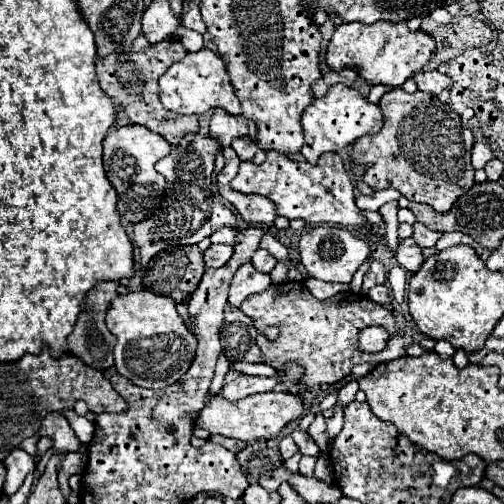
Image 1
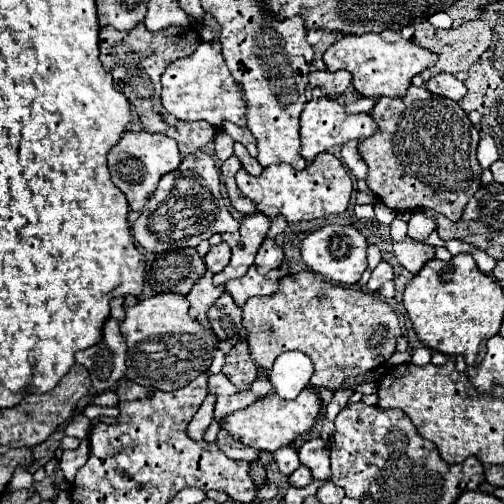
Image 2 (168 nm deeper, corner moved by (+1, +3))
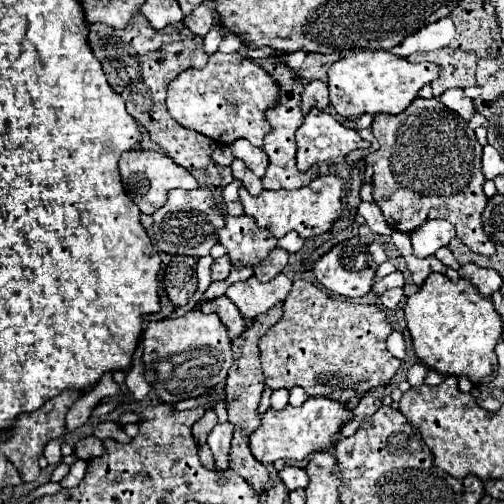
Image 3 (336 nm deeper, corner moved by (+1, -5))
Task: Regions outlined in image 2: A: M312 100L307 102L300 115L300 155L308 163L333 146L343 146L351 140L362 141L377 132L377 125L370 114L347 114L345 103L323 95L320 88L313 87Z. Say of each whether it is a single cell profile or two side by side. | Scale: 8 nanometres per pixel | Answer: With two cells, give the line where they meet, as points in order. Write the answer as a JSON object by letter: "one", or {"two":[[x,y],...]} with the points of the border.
{"A":"one"}

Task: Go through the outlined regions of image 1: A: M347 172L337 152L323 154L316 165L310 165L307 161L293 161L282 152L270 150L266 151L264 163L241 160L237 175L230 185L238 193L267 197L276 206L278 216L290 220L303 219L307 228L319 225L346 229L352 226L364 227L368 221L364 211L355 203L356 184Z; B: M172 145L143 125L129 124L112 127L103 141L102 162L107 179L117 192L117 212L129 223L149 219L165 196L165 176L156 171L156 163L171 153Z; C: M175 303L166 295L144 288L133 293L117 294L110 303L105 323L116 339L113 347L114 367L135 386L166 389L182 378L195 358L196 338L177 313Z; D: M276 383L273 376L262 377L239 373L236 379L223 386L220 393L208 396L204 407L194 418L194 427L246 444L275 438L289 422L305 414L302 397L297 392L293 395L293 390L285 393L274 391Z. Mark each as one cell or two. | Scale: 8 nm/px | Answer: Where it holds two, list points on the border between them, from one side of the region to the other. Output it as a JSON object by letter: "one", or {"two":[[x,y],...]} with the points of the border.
{"A":"one","B":"one","C":"one","D":{"two":[[221,391],[225,398],[232,401],[258,392],[273,391]]}}

